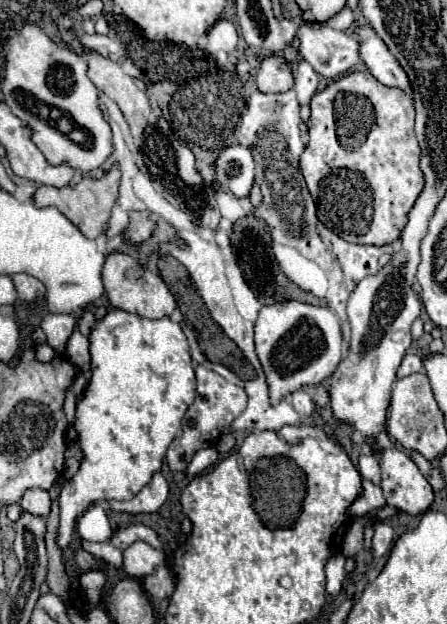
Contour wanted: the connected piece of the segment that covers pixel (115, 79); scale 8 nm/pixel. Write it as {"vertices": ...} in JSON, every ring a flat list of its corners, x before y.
{"vertices":[[97,53,85,55,85,61,89,65,89,79,99,91,103,91,119,105,131,127,133,137,141,137,147,127,147,117,151,113,145,91,139,89,137,81,129,77,119,63,105,59]]}

